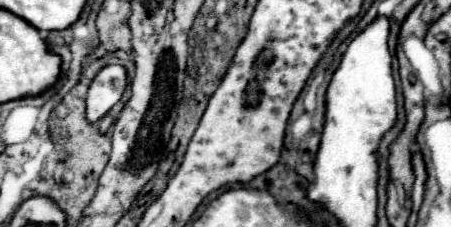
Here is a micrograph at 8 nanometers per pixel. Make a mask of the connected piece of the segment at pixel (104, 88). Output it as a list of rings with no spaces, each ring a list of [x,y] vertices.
[[[120,64],[106,66],[94,78],[86,96],[86,116],[90,122],[100,120],[124,94],[128,84],[126,68]]]

